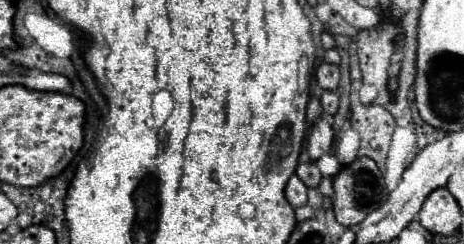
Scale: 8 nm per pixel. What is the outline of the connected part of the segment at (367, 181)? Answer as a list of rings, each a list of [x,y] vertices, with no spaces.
[[[359,157],[353,165],[343,167],[341,173],[335,177],[333,209],[335,209],[337,221],[345,227],[359,225],[363,221],[363,217],[369,211],[377,209],[381,203],[385,203],[385,199],[387,199],[387,193],[385,193],[385,185],[383,185],[383,173],[375,165],[375,161],[369,157]]]

